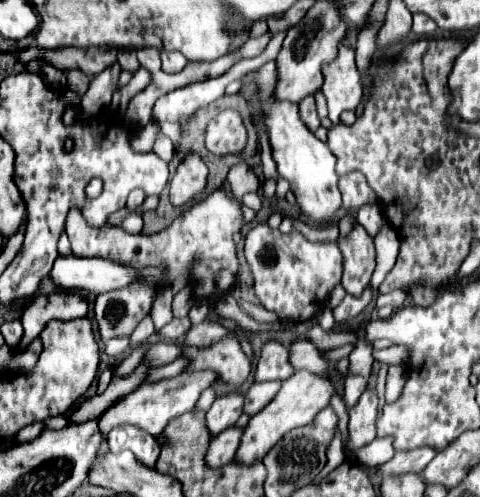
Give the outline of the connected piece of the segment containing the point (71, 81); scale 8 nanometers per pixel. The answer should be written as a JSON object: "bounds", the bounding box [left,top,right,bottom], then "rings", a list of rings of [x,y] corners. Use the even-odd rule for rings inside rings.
{"bounds":[67,70,89,97],"rings":[[[71,70],[67,73],[67,87],[81,97],[88,90],[89,77],[80,70]]]}

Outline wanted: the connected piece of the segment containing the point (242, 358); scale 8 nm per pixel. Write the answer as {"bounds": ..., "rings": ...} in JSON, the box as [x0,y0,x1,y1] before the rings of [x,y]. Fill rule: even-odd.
{"bounds":[184,340,250,390],"rings":[[[220,340],[220,344],[212,344],[212,348],[204,348],[204,352],[184,352],[192,358],[188,370],[204,370],[212,368],[220,374],[222,382],[228,382],[234,390],[246,380],[250,372],[250,358],[242,352],[236,340]]]}

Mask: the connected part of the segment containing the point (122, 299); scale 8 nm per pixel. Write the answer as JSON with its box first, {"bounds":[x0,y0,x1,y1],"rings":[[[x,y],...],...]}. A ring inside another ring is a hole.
{"bounds":[94,288,156,342],"rings":[[[122,288],[122,290],[114,290],[114,292],[106,292],[100,294],[96,298],[96,306],[94,306],[94,314],[96,314],[96,322],[98,322],[98,330],[104,342],[108,342],[110,338],[118,338],[118,336],[130,336],[132,330],[136,328],[136,324],[150,312],[150,302],[152,296],[156,292],[148,292],[148,288]]]}

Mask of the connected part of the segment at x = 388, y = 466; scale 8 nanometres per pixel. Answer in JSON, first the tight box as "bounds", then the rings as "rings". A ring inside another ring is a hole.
{"bounds":[380,446,436,476],"rings":[[[430,446],[414,448],[408,452],[396,452],[396,456],[380,466],[382,476],[390,476],[392,472],[422,472],[426,464],[436,456],[436,450]]]}

